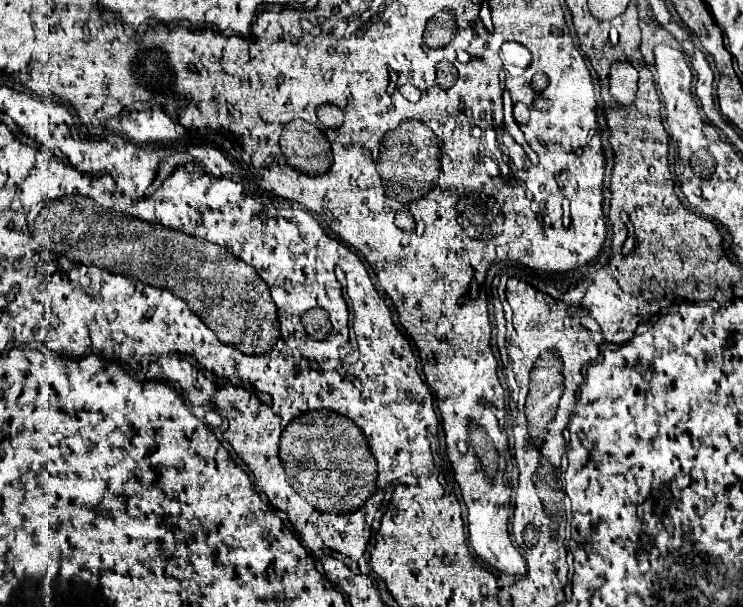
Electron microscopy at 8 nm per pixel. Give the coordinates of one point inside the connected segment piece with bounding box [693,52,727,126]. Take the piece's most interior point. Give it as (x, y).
(704, 73)

